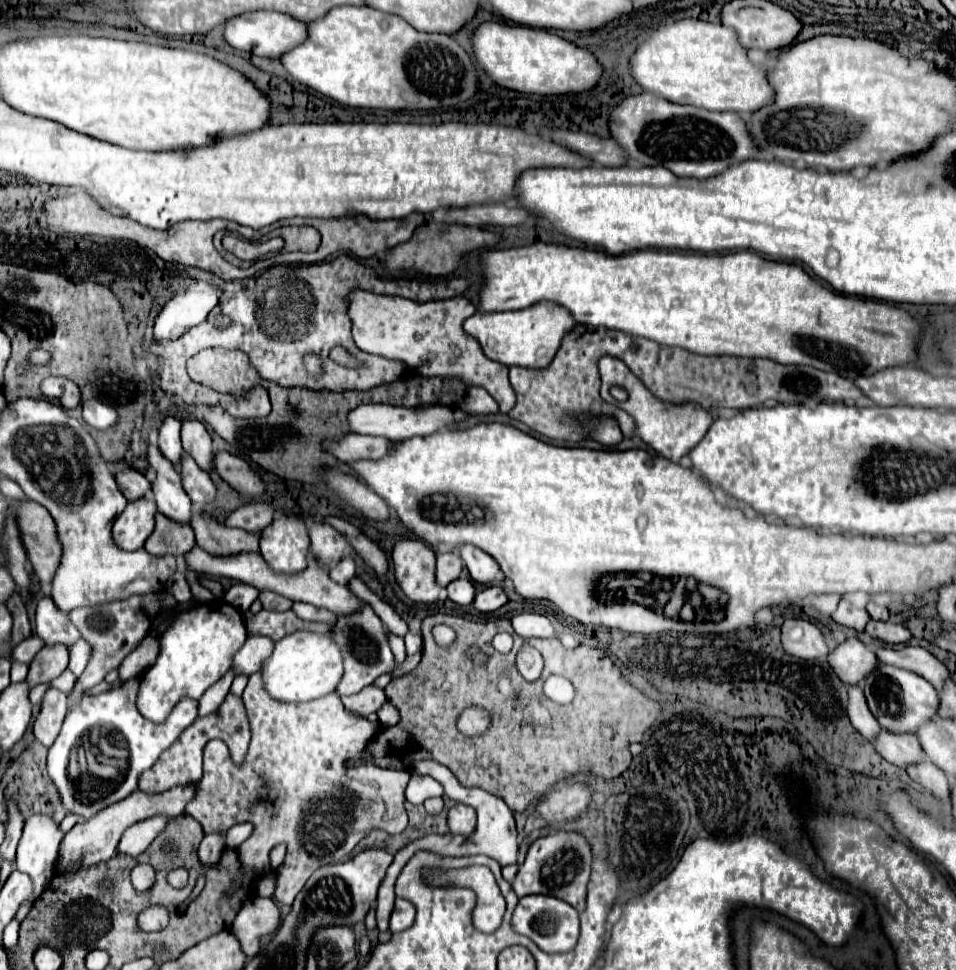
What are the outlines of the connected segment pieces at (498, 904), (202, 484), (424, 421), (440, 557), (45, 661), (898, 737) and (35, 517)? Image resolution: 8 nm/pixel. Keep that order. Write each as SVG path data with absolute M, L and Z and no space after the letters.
M468 867L462 871L450 871L450 873L436 871L436 875L432 875L432 883L466 885L466 887L474 889L478 895L478 905L472 913L474 925L484 933L500 927L506 903L494 881L494 875L490 873L488 867Z
M184 455L184 463L180 465L180 473L182 473L182 483L184 483L184 491L188 491L192 503L196 507L204 507L208 503L214 501L216 497L216 487L210 479L210 475L206 471L202 471L194 459L188 459L188 455Z
M358 405L348 413L348 427L352 433L360 435L374 435L386 437L392 441L406 441L416 435L430 435L440 427L446 427L454 421L464 419L466 413L460 409L450 409L444 405L434 405L428 409L408 409L408 407L394 407L394 405Z
M442 551L436 555L436 581L440 587L446 587L462 573L462 559L456 551Z
M42 647L38 655L30 663L28 671L28 687L36 687L40 683L50 683L68 667L68 649L66 647Z
M882 729L872 739L872 745L886 761L898 767L908 767L908 763L916 763L916 759L924 757L914 733L892 733Z
M34 501L16 503L14 509L18 511L18 527L34 575L44 587L48 587L62 561L62 543L56 533L56 523L50 513Z

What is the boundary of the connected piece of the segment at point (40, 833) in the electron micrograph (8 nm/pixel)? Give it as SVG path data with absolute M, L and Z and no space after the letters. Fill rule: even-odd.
M32 815L26 819L24 833L18 843L16 869L32 877L38 893L42 893L54 877L54 863L58 859L60 841L62 833L50 817Z

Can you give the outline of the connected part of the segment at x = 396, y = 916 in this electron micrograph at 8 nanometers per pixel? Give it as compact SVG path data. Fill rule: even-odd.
M396 899L396 907L394 907L392 917L390 917L390 931L392 933L404 931L412 923L414 923L414 907L404 899Z

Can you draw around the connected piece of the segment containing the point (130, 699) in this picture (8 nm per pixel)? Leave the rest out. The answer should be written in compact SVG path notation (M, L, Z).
M130 679L116 689L84 697L82 703L66 715L60 735L48 749L48 775L56 785L66 813L76 815L80 821L88 821L104 807L134 793L138 789L138 777L156 763L160 753L168 749L198 715L198 701L182 699L166 721L148 721L136 709L136 689L138 679Z

